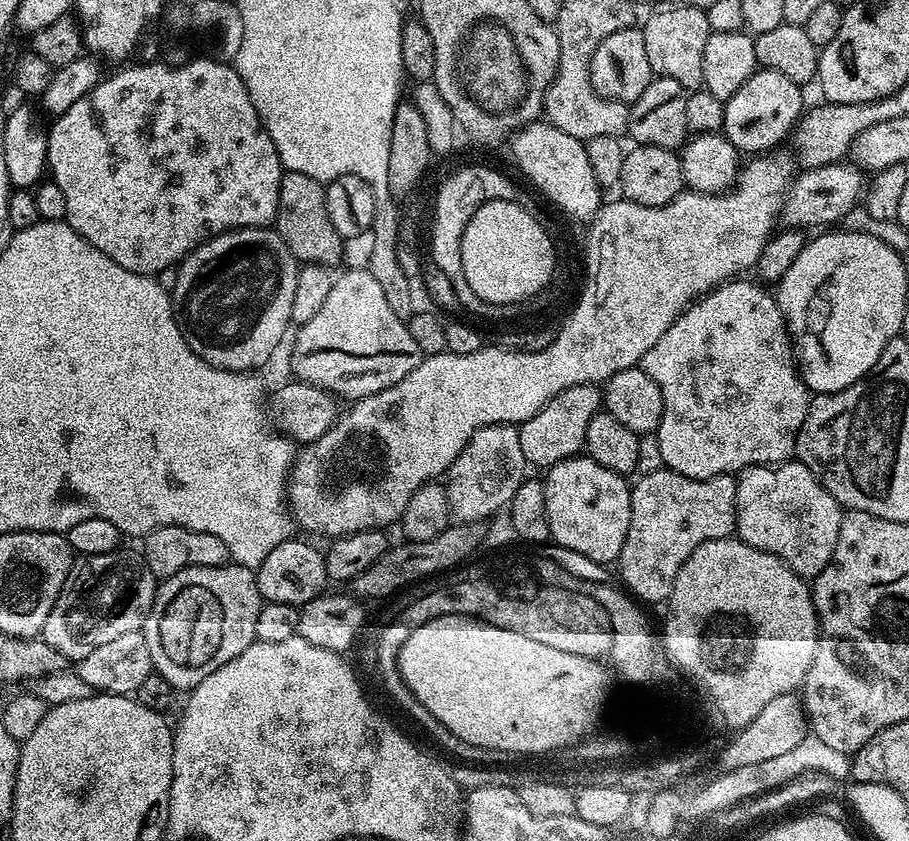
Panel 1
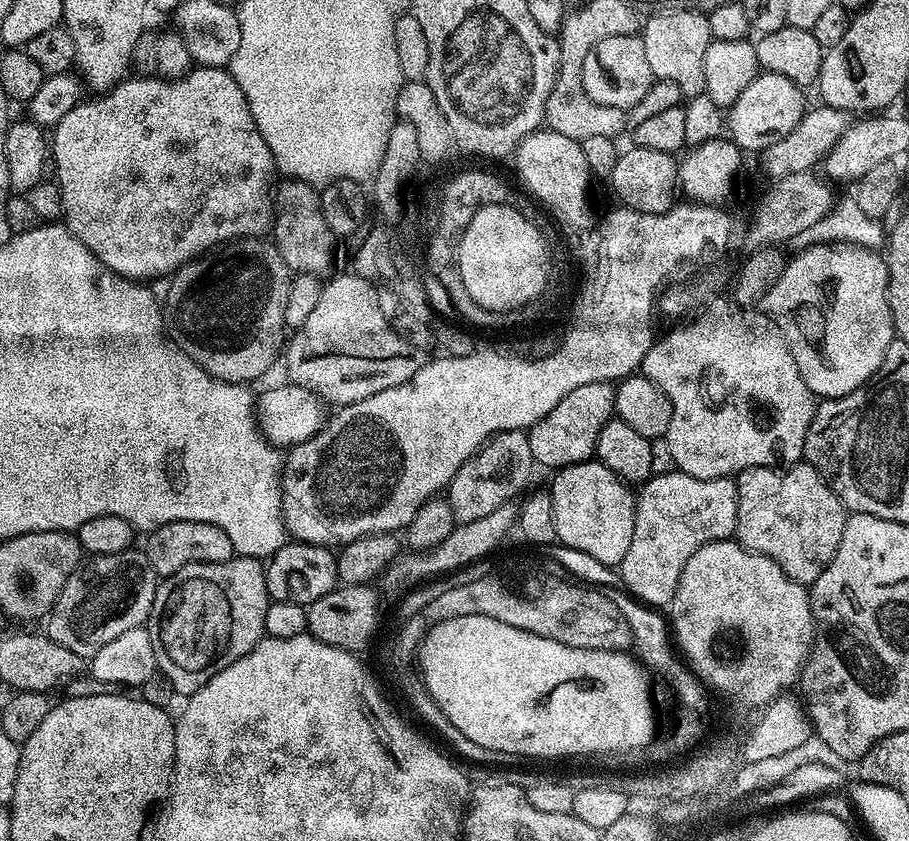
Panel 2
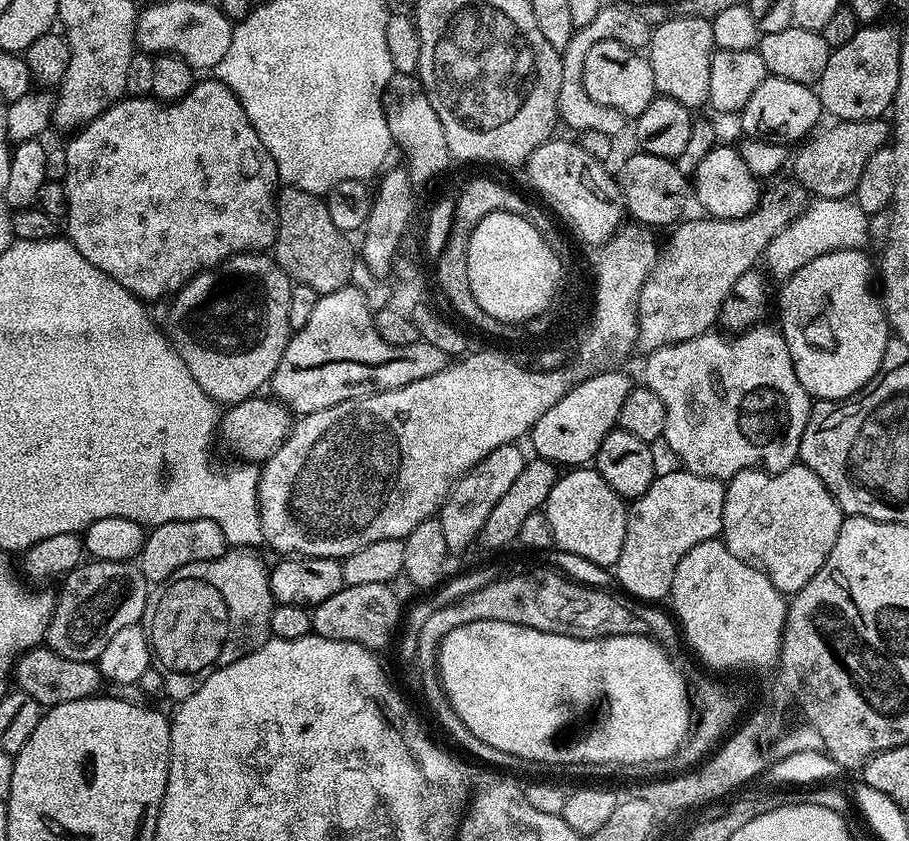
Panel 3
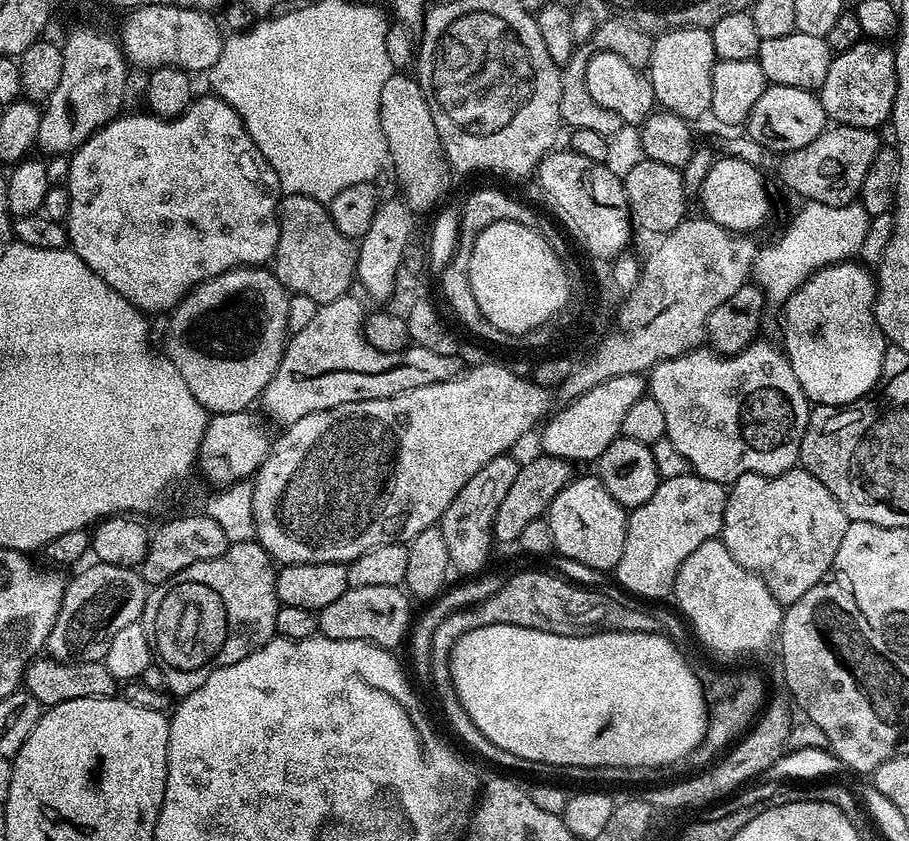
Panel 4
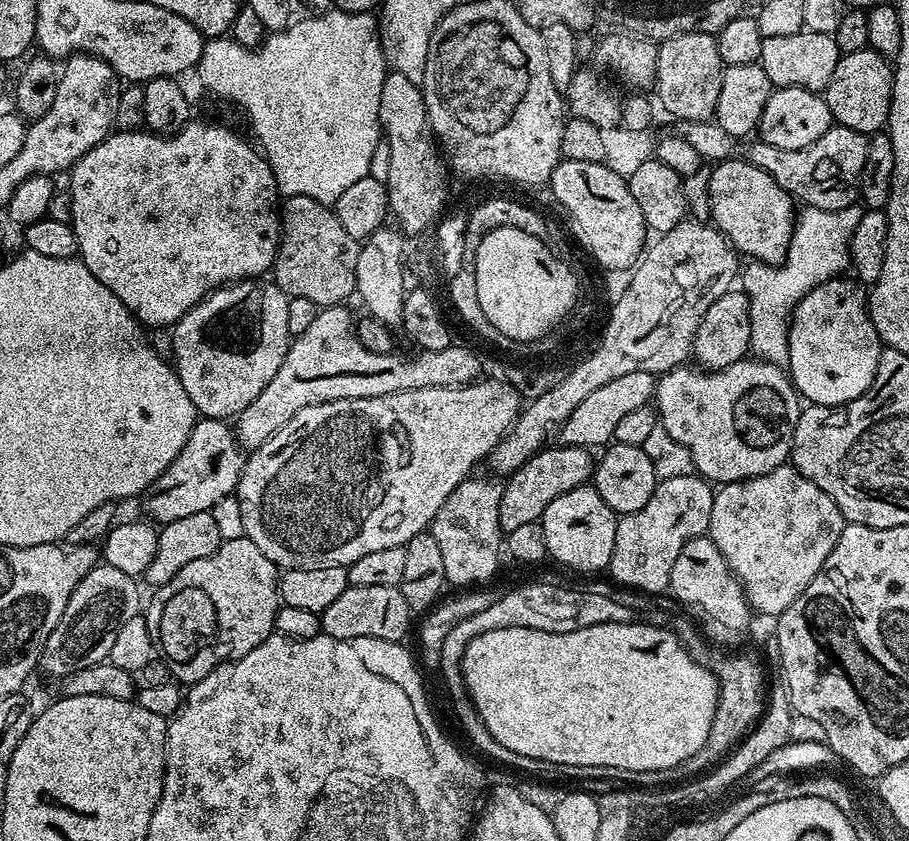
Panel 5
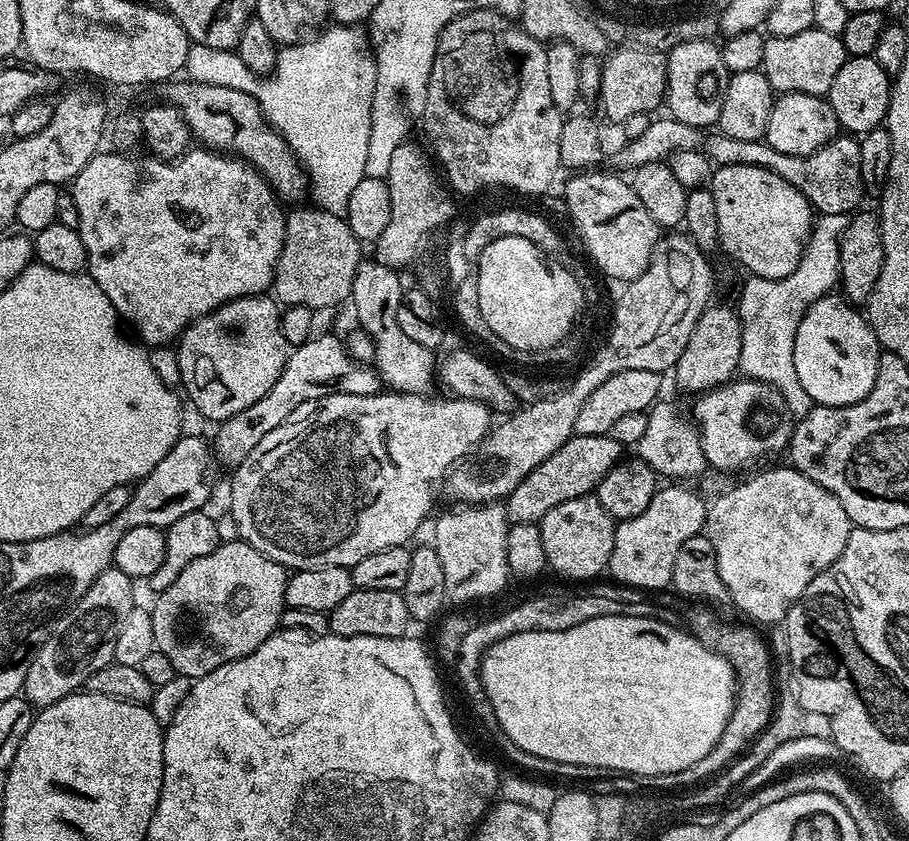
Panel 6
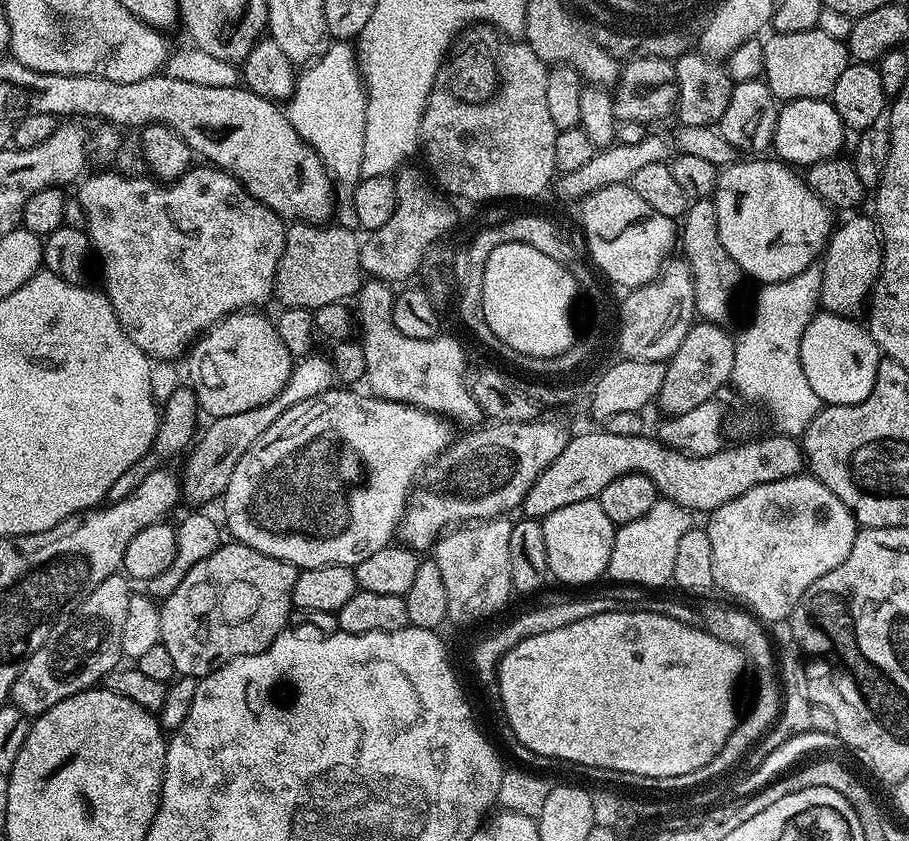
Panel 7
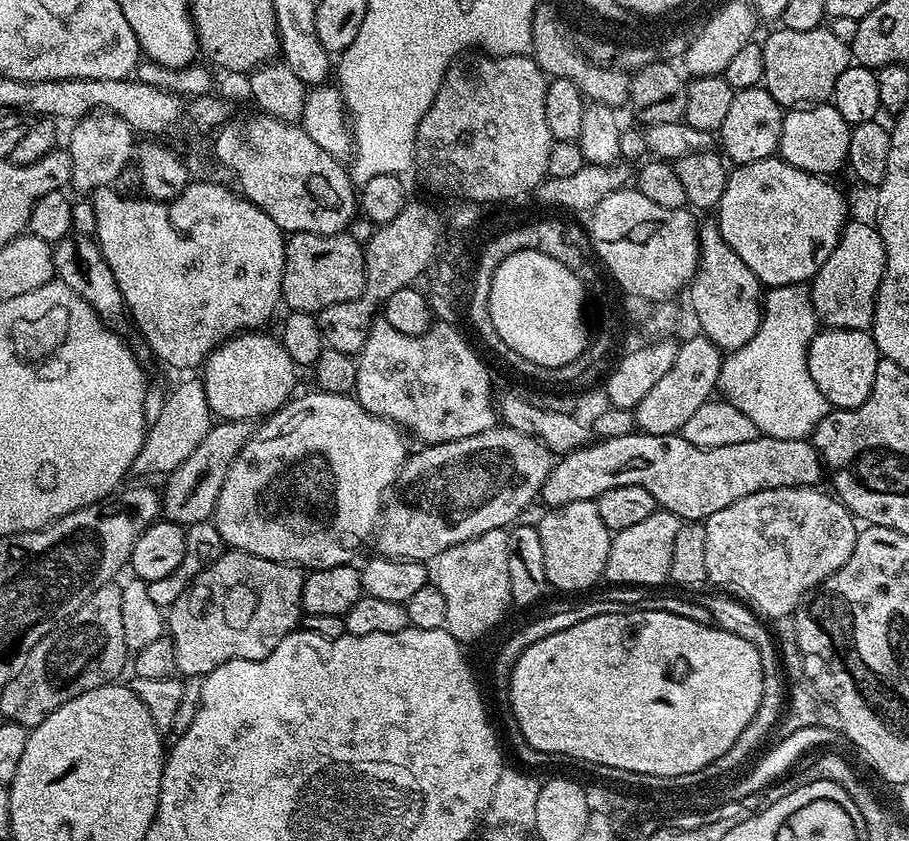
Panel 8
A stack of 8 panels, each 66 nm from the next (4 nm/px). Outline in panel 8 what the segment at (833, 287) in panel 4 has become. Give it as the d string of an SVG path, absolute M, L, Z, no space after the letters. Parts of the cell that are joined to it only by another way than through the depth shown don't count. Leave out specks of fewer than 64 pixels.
M824 328L817 331L813 340L808 341L810 378L814 378L814 386L826 394L833 409L856 408L866 402L881 358L872 333L868 330Z

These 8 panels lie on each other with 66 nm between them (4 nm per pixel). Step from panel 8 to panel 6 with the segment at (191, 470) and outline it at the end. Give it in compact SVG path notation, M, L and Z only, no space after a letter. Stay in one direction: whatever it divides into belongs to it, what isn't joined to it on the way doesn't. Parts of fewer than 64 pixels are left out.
M313 335L312 339L307 340L305 344L297 344L289 351L288 361L274 386L254 406L246 406L242 414L231 416L229 420L223 421L216 432L216 444L214 440L214 456L217 461L220 460L228 467L228 470L235 469L237 464L242 463L246 454L274 430L274 426L282 426L290 414L302 402L310 402L314 398L329 396L335 392L342 394L362 394L363 396L372 396L381 391L382 381L375 367L367 363L355 360L351 354L344 349L344 341L338 335L320 336Z

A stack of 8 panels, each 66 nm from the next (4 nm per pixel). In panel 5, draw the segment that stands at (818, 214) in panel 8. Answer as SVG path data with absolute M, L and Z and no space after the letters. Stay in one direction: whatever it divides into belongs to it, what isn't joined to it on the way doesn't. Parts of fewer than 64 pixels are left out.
M743 158L721 160L712 168L710 178L710 206L712 207L711 223L720 229L741 257L751 258L761 264L781 264L786 258L786 250L790 246L792 227L796 224L797 205L778 182L766 170L758 170L758 166L748 163Z

